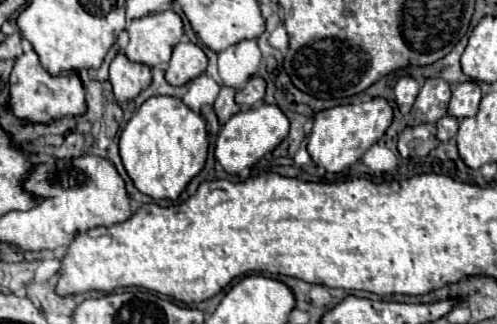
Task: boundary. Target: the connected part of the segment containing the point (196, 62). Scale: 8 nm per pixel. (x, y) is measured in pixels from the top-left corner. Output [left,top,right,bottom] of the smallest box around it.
[165,41,207,85]

